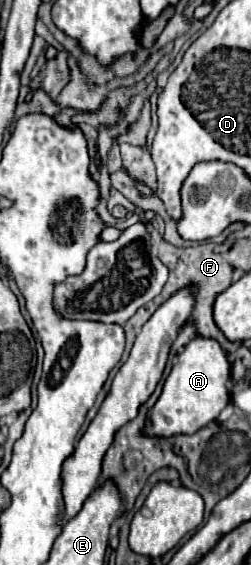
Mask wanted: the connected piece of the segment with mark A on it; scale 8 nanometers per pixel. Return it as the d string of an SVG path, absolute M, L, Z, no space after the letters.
M195 337L191 339L183 353L179 353L177 363L163 383L163 391L155 405L149 409L149 421L145 433L149 437L171 437L171 435L191 435L215 421L217 415L229 403L227 381L231 377L231 367L225 351L215 339Z

